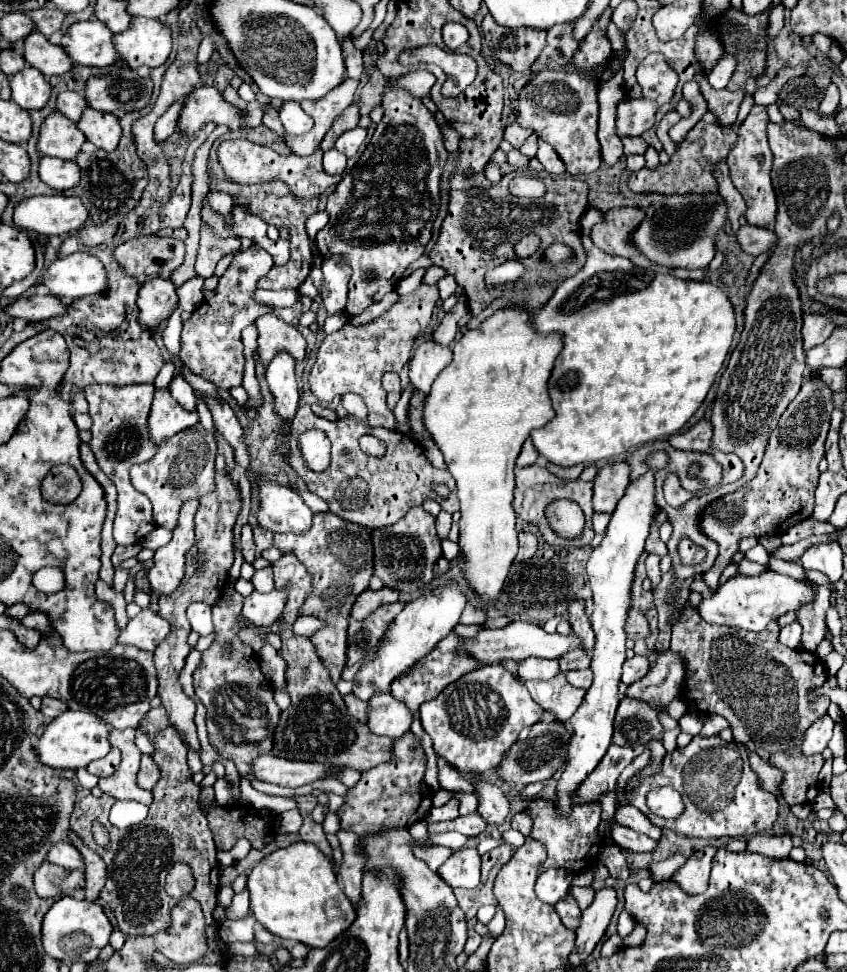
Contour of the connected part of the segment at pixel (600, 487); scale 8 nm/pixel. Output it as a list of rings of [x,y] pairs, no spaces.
[[[624,461],[610,463],[598,469],[594,479],[594,511],[612,513],[630,483],[630,465]]]

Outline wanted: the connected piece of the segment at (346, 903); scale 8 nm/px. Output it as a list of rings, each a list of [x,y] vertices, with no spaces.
[[[292,843],[266,855],[252,869],[246,889],[254,917],[272,935],[304,943],[306,947],[326,947],[356,919],[352,901],[338,885],[334,863],[312,843]]]

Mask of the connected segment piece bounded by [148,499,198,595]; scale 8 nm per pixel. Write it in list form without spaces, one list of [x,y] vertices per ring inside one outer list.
[[[192,499],[192,501],[184,503],[172,541],[154,553],[156,565],[148,571],[148,579],[150,579],[152,591],[156,591],[160,595],[174,593],[174,589],[178,589],[178,585],[184,577],[184,563],[186,563],[184,555],[190,549],[190,545],[194,545],[196,509],[198,509],[198,501]]]

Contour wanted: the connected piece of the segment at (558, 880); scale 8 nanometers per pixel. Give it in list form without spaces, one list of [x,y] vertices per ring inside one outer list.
[[[546,869],[536,881],[536,895],[540,901],[556,905],[568,895],[572,883],[572,873],[566,869]]]

